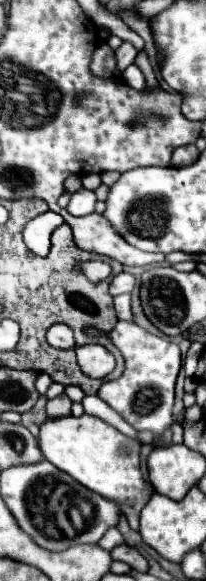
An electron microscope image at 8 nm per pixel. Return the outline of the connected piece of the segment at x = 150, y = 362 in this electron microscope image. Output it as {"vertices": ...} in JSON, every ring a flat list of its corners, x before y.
{"vertices":[[123,320,117,322,109,336,125,358,125,370,119,380,103,382,97,396,107,402,115,412,119,412,123,420,127,420,135,430,149,430,153,432,155,442,159,442,163,438,163,432,173,424,173,390,181,368,179,346,149,334,135,322]]}

